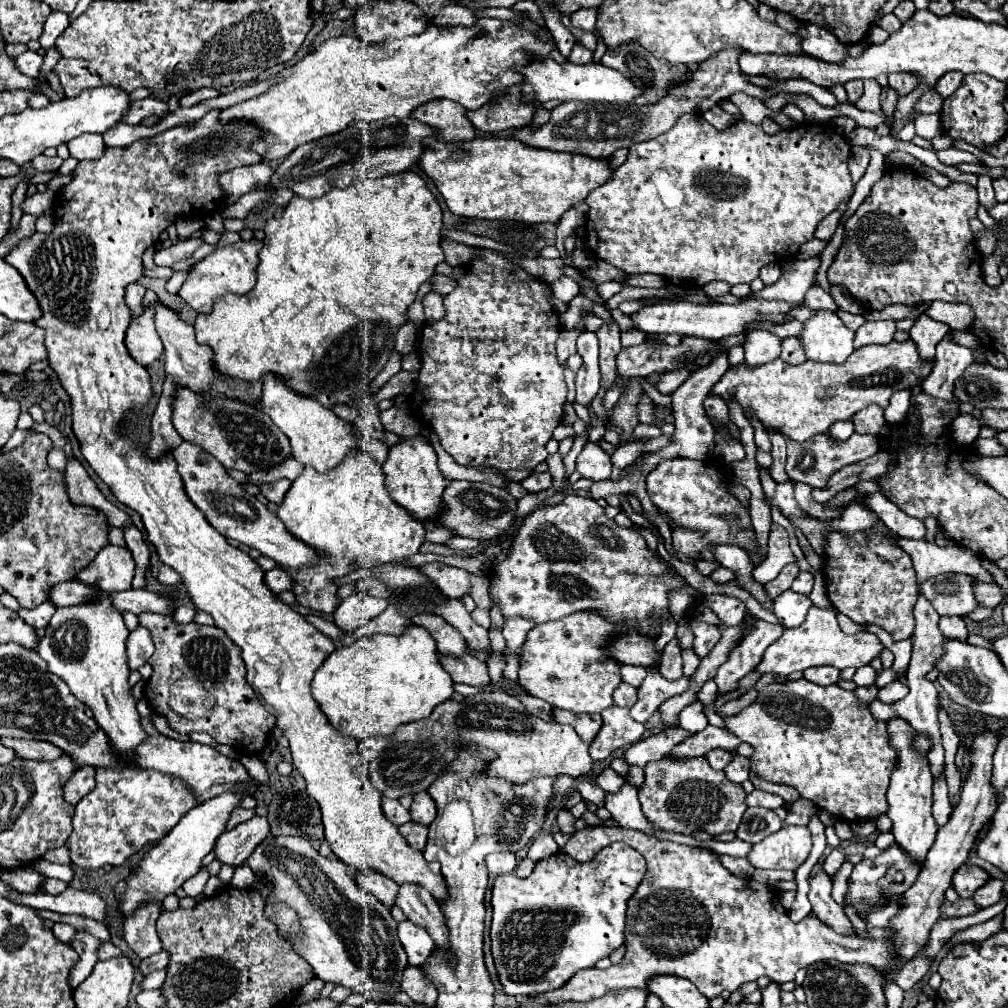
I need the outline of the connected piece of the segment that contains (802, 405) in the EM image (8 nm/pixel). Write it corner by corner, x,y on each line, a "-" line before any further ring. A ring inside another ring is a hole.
893,340
887,346
867,346
867,348
855,350
843,364
821,364
821,362
807,360
801,366
793,366
793,364
787,364
785,360
777,358
777,360
761,364
761,366
749,366
747,362
743,362
739,366
729,366
729,370
711,388
709,394
711,396
721,396
725,400
733,398
743,408
745,418
757,418
767,432
777,430
787,440
805,442
811,436
825,434
827,428
835,420
849,420
855,412
859,412
861,408
865,408
869,404
877,404
881,408
887,408
893,392
909,390
911,386
915,386
917,382
927,378
931,368
933,368
933,364
923,362
919,358
915,342
911,342
911,340
895,342

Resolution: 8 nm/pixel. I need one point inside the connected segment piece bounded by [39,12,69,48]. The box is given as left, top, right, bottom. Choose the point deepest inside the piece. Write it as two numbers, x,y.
57,22

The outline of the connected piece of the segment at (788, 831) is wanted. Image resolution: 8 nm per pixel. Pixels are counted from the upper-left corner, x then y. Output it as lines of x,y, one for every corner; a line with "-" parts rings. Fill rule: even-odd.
783,826
781,832
753,844
747,860
753,868
797,870
811,852
811,832
807,826

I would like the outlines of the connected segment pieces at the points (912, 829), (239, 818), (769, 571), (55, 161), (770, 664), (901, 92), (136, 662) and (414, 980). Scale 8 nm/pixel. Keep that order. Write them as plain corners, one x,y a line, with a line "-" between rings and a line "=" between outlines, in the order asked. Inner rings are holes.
899,718
891,720
889,732
891,732
891,744
899,754
899,764
895,772
891,774
891,784
887,790
887,796
889,796
887,816
893,820
893,836
895,836
897,846
909,856
911,862
915,862
917,866
923,866
927,852
931,850
935,834
937,834
937,824
931,816
933,780
929,776
929,762
927,762
927,756
921,756
913,748
915,730
909,724
905,724
905,720
899,720
=
240,807
240,808
235,809
232,812
232,814
231,814
231,816
230,816
230,818
229,818
229,820
227,822
225,831
233,829
238,824
249,820
254,815
256,815
256,812
255,812
254,808
252,808
252,809
244,809
244,808
=
775,524
775,528
771,530
769,536
769,550
767,550
767,558
761,566
753,568
751,576
755,582
759,584
767,584
773,578
777,578
777,574
781,572
781,568
789,562
795,562
795,556
789,548
789,536
787,532
=
37,156
35,160
33,160
33,166
35,166
35,170
37,172
49,172
49,170
59,170
59,166
61,166
61,158
59,156
55,156
55,158
47,158
47,156
=
811,606
805,622
797,628
787,628
783,632
783,636
773,642
767,650
765,656
761,660
761,664
757,666
759,672
767,674
779,674
779,676
789,676
797,670
807,670
811,666
835,666
839,670
853,666
853,668
861,668
867,666
873,658
877,658
883,652
883,644
879,642
879,638
871,632
859,632
859,634
843,634
835,612
831,610
823,610
817,606
=
891,74
891,76
889,76
889,86
897,92
897,96
907,96
907,94
911,94
919,84
917,84
917,78
911,78
909,74
=
137,628
129,634
127,640
127,654
129,654
129,668
137,670
139,666
147,664
149,656
153,654
153,642
149,632
145,632
145,628
=
407,966
405,972
403,972
401,988
403,988
403,992
409,994
417,1004
435,1006
435,1002
437,1002
437,988
433,986
433,982
427,980
427,976
425,976
425,972
421,972
421,968

